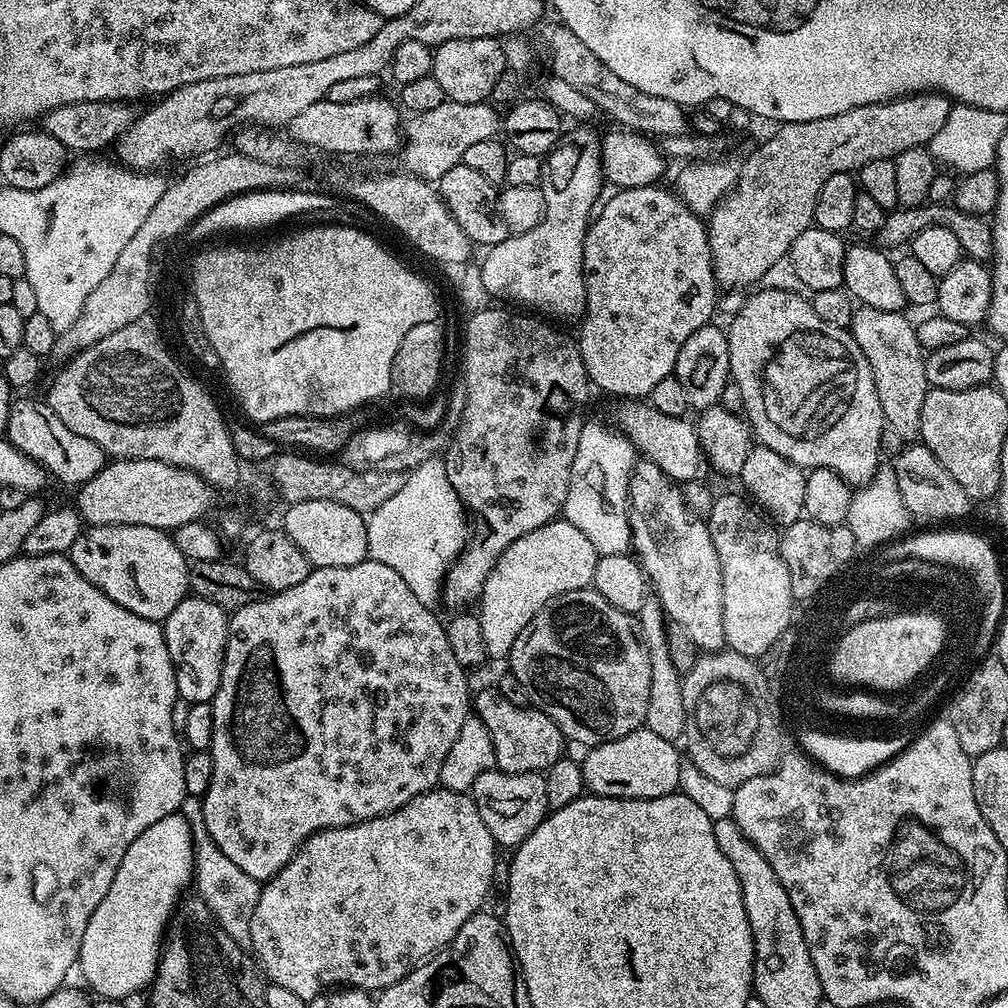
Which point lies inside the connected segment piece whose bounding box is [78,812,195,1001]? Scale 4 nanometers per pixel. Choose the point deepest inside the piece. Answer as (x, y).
(120, 952)

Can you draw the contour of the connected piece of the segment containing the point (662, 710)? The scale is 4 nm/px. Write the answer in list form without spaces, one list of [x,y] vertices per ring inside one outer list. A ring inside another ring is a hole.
[[[647,598],[642,602],[638,613],[640,636],[650,658],[650,702],[646,702],[646,718],[643,727],[648,728],[658,738],[679,741],[686,726],[686,709],[682,707],[682,673],[674,666],[668,649],[668,624],[664,608],[656,598]]]

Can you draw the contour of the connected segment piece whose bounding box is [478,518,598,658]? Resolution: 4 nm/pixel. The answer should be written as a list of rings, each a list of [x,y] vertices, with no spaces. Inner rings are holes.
[[[563,518],[538,526],[538,530],[530,530],[530,534],[522,534],[522,538],[514,541],[502,558],[498,558],[480,591],[478,615],[482,642],[489,657],[507,657],[518,634],[526,630],[530,618],[534,618],[546,602],[558,594],[589,587],[597,559],[594,542],[590,542],[578,526]]]

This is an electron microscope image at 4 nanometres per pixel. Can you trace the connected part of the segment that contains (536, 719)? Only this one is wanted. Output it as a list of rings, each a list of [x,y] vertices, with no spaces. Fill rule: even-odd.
[[[495,687],[484,688],[474,696],[474,715],[490,730],[494,742],[496,768],[501,772],[547,773],[565,755],[566,737],[559,726],[535,706],[520,707],[504,698]]]

